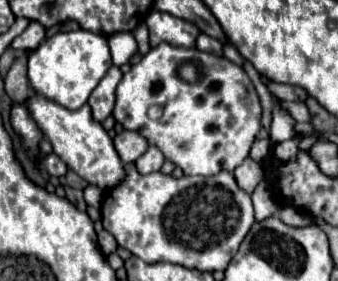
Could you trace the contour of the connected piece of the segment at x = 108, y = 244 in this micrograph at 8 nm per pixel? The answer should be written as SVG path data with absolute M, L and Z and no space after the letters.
M108 231L98 233L98 243L100 243L100 249L102 249L102 253L104 253L104 255L114 253L114 251L116 251L116 247L118 247L116 239L114 239L114 237L112 237Z

